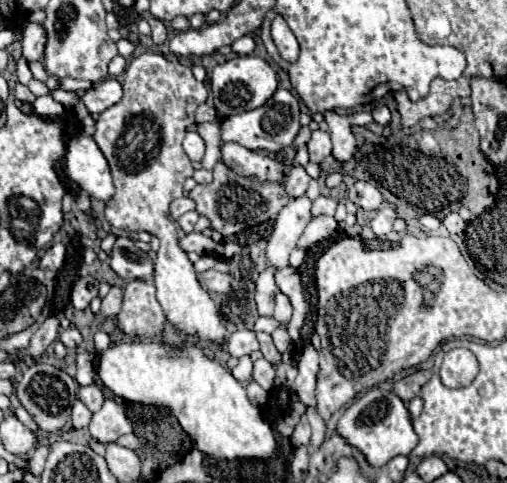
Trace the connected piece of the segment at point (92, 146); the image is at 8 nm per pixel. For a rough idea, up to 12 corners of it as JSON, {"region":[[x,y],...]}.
{"region":[[85,134],[67,144],[65,172],[91,198],[115,194],[109,164]]}

